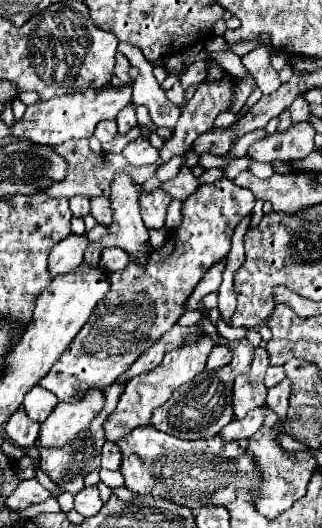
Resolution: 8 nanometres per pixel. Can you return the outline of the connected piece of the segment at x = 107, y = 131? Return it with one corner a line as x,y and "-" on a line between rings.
101,121
95,129
95,137
101,141
101,143
109,143
113,137
117,135
117,125
115,121

